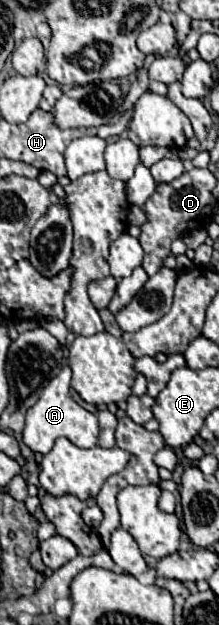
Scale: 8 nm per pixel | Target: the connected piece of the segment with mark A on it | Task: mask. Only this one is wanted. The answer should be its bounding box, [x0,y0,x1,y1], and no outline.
[22,368,98,454]

